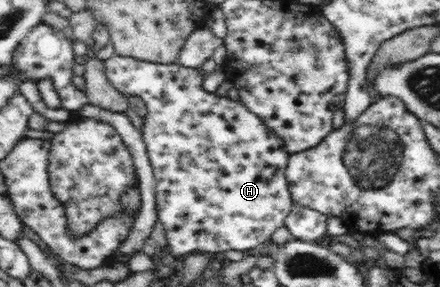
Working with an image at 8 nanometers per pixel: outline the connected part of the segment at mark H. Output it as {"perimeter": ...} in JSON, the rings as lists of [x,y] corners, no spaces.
{"perimeter":[[[112,53],[104,60],[104,66],[113,88],[127,99],[136,96],[145,103],[148,114],[139,131],[153,166],[158,221],[165,230],[172,261],[191,251],[221,253],[235,249],[246,252],[269,241],[273,232],[284,227],[285,219],[295,205],[288,188],[288,178],[285,177],[291,155],[285,139],[269,130],[261,118],[243,104],[231,99],[223,101],[216,94],[205,91],[202,68],[185,67],[177,62],[154,64]]]}

